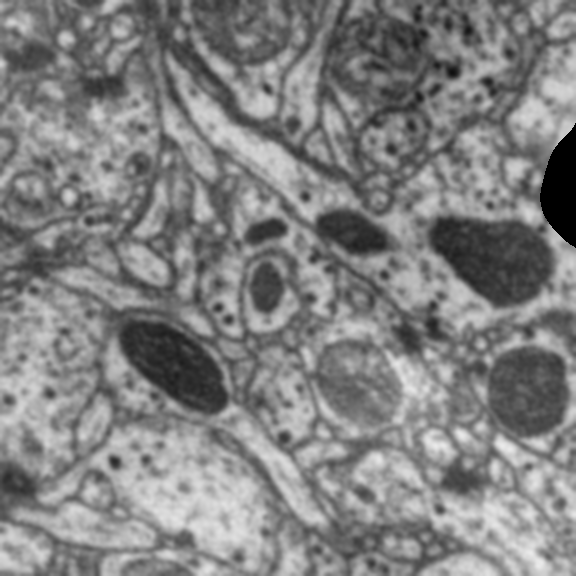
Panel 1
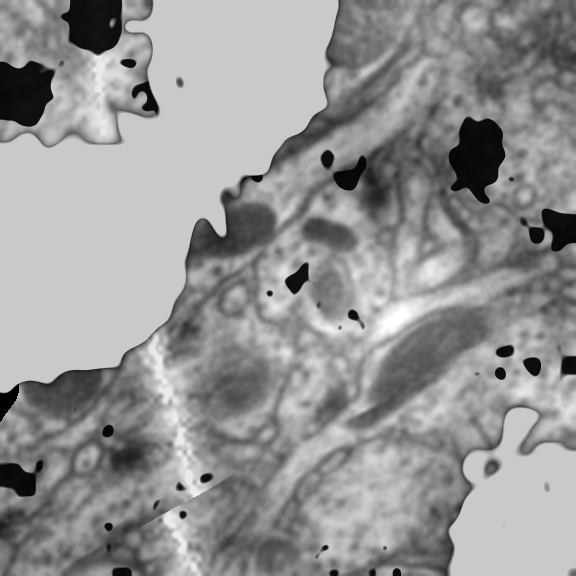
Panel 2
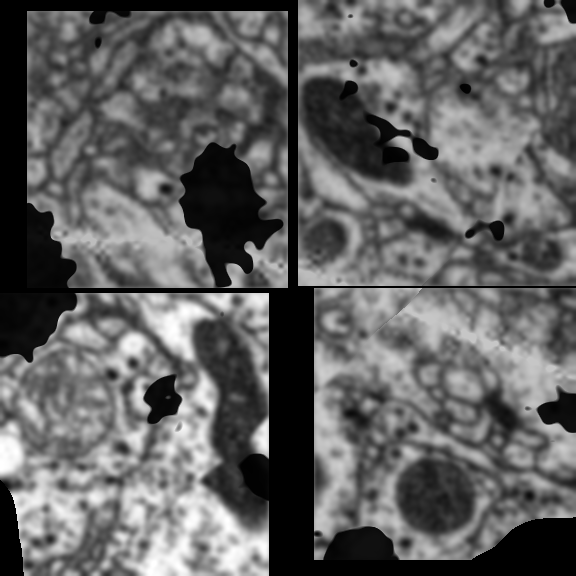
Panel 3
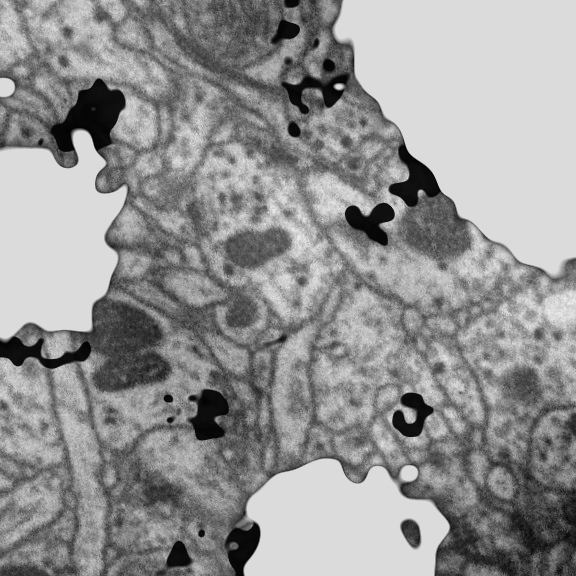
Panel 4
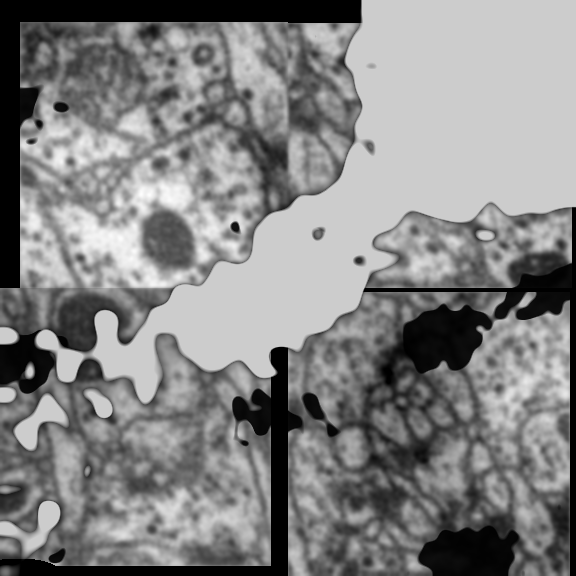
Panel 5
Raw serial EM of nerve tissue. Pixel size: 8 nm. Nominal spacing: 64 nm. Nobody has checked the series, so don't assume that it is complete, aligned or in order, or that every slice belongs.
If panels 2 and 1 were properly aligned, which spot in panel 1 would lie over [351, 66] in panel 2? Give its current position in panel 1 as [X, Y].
[240, 66]

